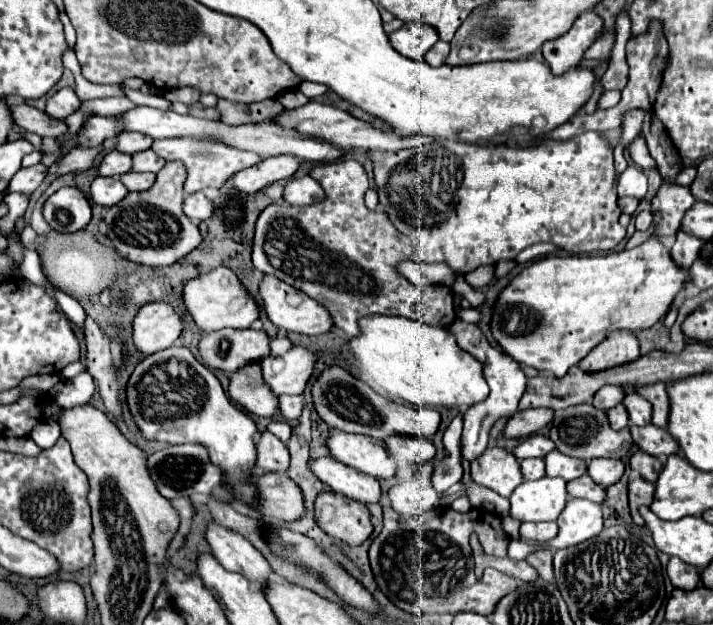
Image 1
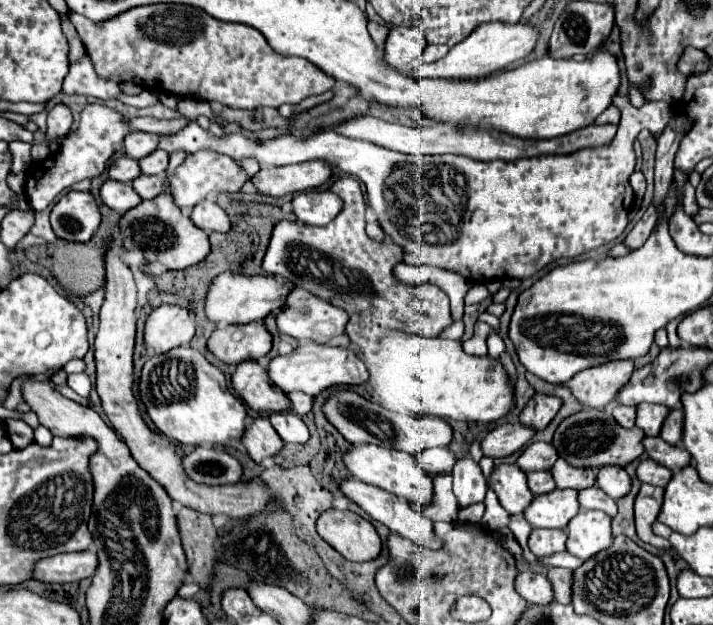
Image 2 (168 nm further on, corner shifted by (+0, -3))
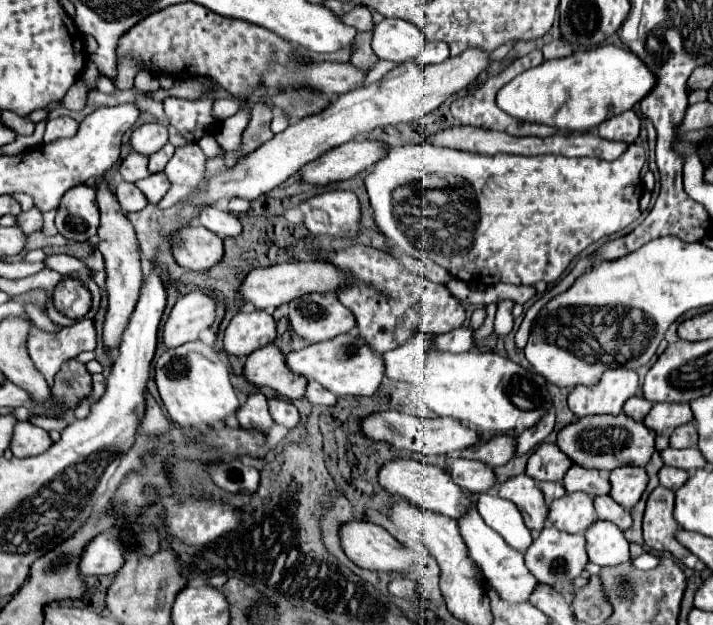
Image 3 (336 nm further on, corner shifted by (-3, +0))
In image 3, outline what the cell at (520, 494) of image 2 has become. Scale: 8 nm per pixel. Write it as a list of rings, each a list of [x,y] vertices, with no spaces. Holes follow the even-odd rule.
[[[521,474],[507,480],[499,486],[499,496],[517,504],[529,530],[543,530],[549,508],[545,504],[543,492],[537,488],[533,478]]]

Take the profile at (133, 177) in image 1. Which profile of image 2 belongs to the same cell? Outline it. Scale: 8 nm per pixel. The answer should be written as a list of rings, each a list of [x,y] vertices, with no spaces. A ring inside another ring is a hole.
[[[140,175],[132,181],[132,187],[134,191],[142,197],[142,199],[154,199],[156,195],[162,193],[164,189],[164,179],[158,175],[158,177],[146,177],[146,175]]]

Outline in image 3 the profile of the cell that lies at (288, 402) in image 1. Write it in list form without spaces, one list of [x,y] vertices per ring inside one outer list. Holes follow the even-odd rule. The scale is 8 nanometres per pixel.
[[[311,380],[311,382],[307,384],[307,394],[305,394],[305,398],[307,398],[311,404],[321,404],[321,406],[335,406],[337,400],[339,400],[339,396],[327,392],[327,390],[325,390],[323,386],[319,386],[319,382],[315,382],[315,380]]]

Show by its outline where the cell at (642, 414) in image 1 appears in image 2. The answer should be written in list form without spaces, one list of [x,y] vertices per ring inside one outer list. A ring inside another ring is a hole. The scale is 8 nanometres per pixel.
[[[638,405],[636,427],[640,427],[646,435],[658,435],[666,415],[668,415],[668,407],[664,405]]]

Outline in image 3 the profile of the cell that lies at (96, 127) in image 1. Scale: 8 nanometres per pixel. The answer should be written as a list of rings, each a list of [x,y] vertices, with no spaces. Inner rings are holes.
[[[223,98],[223,100],[217,100],[215,106],[213,106],[213,116],[223,122],[225,118],[233,116],[235,112],[239,110],[239,106],[235,104],[235,98]]]

